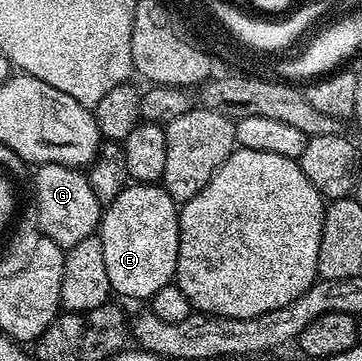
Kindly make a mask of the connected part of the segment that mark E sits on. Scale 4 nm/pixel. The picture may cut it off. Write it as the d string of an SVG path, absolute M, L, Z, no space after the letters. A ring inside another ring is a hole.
M133 183L104 208L99 234L103 245L103 262L107 265L107 281L114 296L149 301L155 293L159 293L159 289L163 289L163 285L174 282L179 253L178 214L178 204L165 192L164 186L155 183Z

